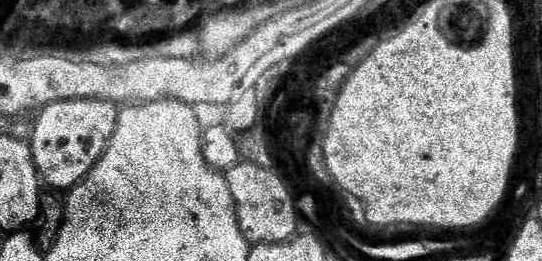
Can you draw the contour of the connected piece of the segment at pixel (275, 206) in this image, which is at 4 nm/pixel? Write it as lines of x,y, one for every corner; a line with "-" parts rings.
239,161
225,172
228,189
232,189
232,201
236,217
247,243
257,245
267,239
283,239
293,230
294,215
297,211
295,196
290,196
286,183
271,168

